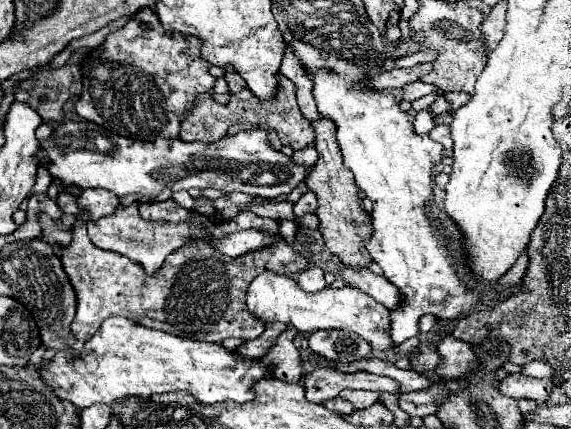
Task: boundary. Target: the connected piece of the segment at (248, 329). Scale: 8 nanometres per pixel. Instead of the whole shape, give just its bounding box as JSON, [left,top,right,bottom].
[60,217,308,341]

